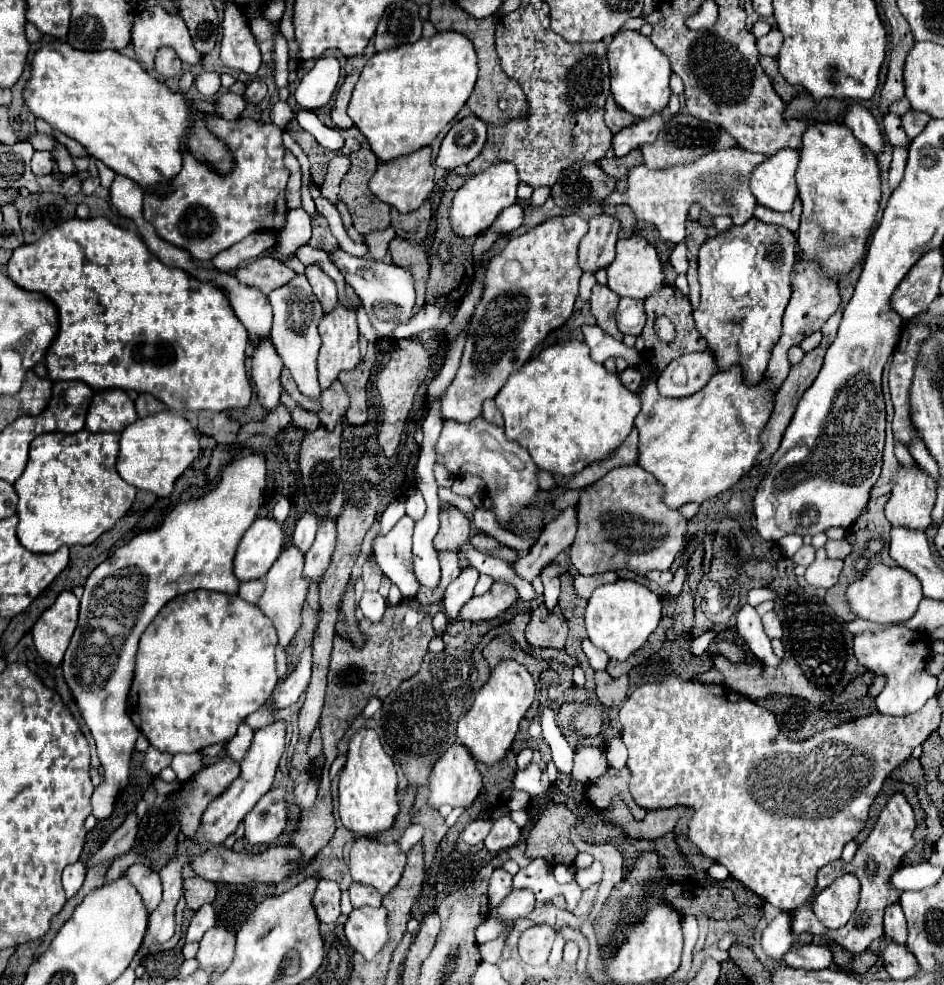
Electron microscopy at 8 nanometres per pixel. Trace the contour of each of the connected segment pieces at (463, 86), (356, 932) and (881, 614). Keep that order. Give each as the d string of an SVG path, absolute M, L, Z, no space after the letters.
M446 31L414 45L386 49L368 59L354 87L348 115L366 137L378 161L394 161L426 147L456 117L478 75L472 41Z
M384 907L354 909L344 925L348 943L366 959L372 959L388 941Z
M876 565L870 569L866 577L862 577L860 581L854 581L848 587L848 601L850 601L852 611L860 619L880 623L880 625L902 623L902 621L912 619L912 615L916 613L918 603L922 601L922 587L920 587L920 581L912 573L900 567Z

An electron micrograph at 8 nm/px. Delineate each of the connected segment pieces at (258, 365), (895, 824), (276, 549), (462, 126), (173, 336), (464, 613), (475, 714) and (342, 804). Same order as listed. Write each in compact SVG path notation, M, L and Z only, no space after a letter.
M264 341L260 343L260 347L256 347L252 357L252 381L256 385L258 401L266 411L274 411L276 405L280 403L282 367L284 365L280 363L270 341Z
M896 793L888 805L882 809L880 817L878 817L878 823L876 827L872 829L872 833L868 835L868 839L864 841L864 845L858 847L858 853L856 857L852 859L852 863L844 863L842 859L838 861L832 861L828 863L820 873L818 873L818 879L816 879L816 889L822 891L824 887L828 887L830 883L834 883L838 877L842 877L844 873L852 873L860 879L860 885L862 885L862 891L860 891L860 903L854 911L854 915L850 917L850 921L832 931L828 927L824 927L816 915L812 913L812 907L810 905L804 905L804 907L798 907L794 909L792 913L792 931L794 933L810 933L810 935L828 935L830 939L834 939L838 945L842 945L844 949L852 951L852 953L864 953L868 949L868 945L882 937L884 935L884 929L882 929L882 917L884 917L884 909L892 903L896 903L902 895L902 891L898 891L896 887L892 887L890 883L890 877L898 871L900 863L902 863L902 857L914 847L914 839L912 839L912 831L916 827L916 819L914 819L914 811L910 807L910 803L904 799L902 793Z
M258 517L238 543L234 575L238 581L260 579L268 573L282 551L284 531L270 517Z
M468 115L454 123L454 127L442 141L436 165L446 171L452 171L460 165L468 165L474 157L480 155L486 143L486 127L488 125L476 115Z
M74 217L70 221L64 221L58 227L50 229L48 233L44 233L42 239L38 239L36 243L22 245L22 247L14 249L12 259L8 261L8 275L22 289L44 293L58 307L60 331L58 331L58 337L54 339L56 343L52 343L52 347L48 349L48 355L46 355L46 367L48 367L48 375L52 381L60 381L60 379L82 381L82 383L88 383L88 387L92 387L94 391L110 389L110 387L134 389L138 393L156 395L156 399L160 399L172 411L200 411L200 409L226 411L226 409L246 407L250 403L252 389L250 389L250 381L248 381L248 375L244 369L244 353L248 347L248 333L244 331L244 325L236 319L226 295L212 283L202 283L198 279L192 279L188 273L180 271L178 267L164 265L160 259L156 259L148 251L142 237L136 235L135 232L114 225L106 217L94 217L94 219L76 219Z
M494 581L492 589L486 591L480 597L472 597L462 609L460 619L466 621L482 621L482 619L494 619L496 615L504 613L518 601L518 591L508 581Z
M502 661L492 669L488 683L478 691L472 709L458 721L458 741L472 753L472 757L484 765L496 765L510 751L518 725L530 709L536 695L536 685L530 673L514 661Z
M360 729L348 745L348 761L340 775L338 813L342 825L356 835L376 835L392 827L398 811L398 773L392 757L384 751L372 729Z

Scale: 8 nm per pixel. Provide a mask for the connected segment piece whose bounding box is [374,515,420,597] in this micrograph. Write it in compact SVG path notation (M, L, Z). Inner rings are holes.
M404 515L386 537L374 539L374 559L378 567L404 597L414 597L420 589L412 571L412 531L414 519Z

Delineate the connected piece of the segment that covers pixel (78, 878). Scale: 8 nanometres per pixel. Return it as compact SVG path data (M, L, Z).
M72 863L64 869L62 873L62 885L64 885L64 891L66 891L66 897L72 897L84 883L84 877L86 877L86 865L84 863Z

